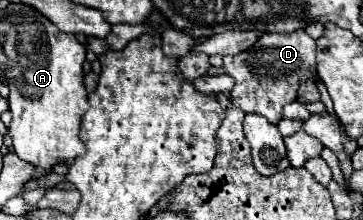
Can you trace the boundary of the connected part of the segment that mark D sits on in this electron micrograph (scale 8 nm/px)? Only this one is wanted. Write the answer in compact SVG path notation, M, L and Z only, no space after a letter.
M306 31L292 33L266 33L258 39L254 49L236 57L224 57L224 71L236 79L232 89L232 103L244 113L264 115L270 123L282 119L282 107L296 101L302 81L312 79L316 71L316 41Z

